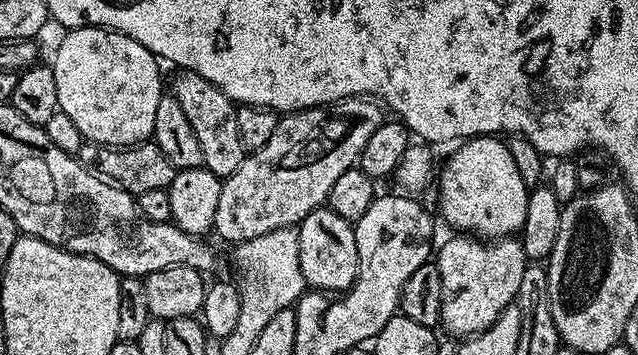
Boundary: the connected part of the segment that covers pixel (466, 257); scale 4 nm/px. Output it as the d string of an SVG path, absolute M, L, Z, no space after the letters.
M454 234L451 240L446 240L436 248L436 263L440 270L442 283L442 318L441 327L447 328L449 335L454 338L474 336L478 332L488 330L496 318L508 305L515 303L520 290L520 282L524 278L527 258L521 239L503 238L500 240L485 241L470 234Z

